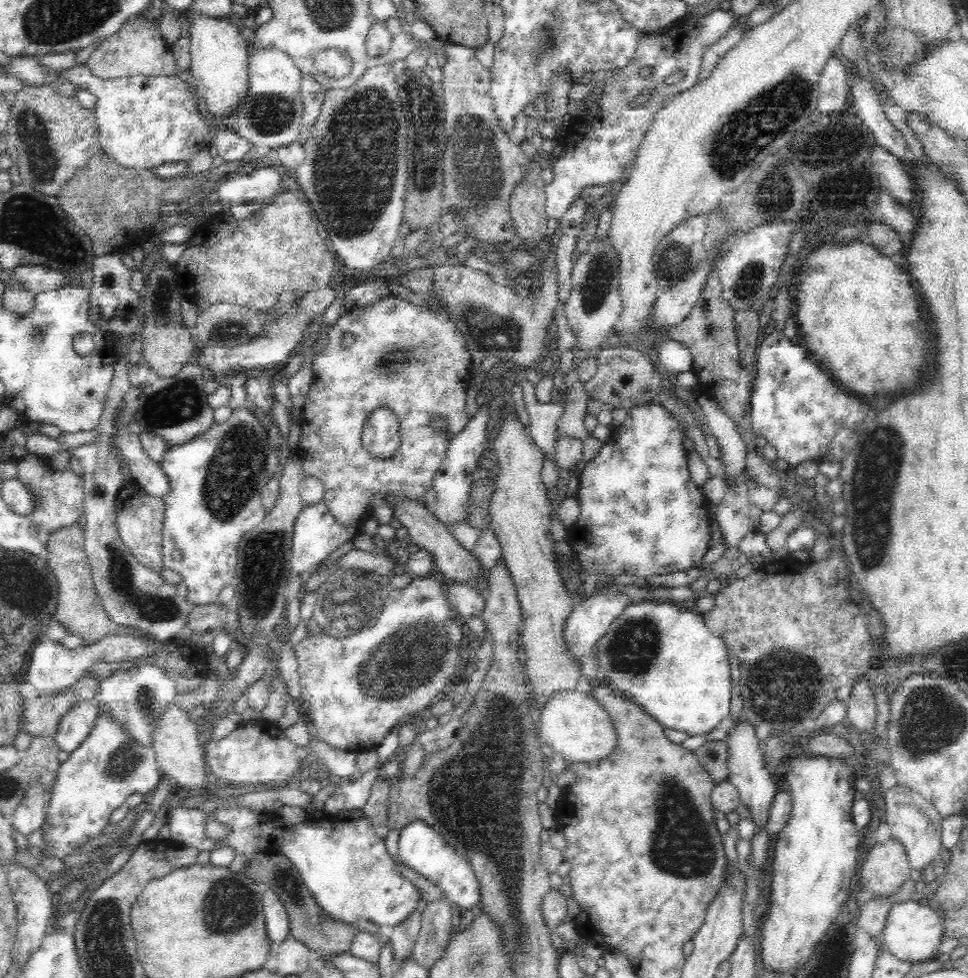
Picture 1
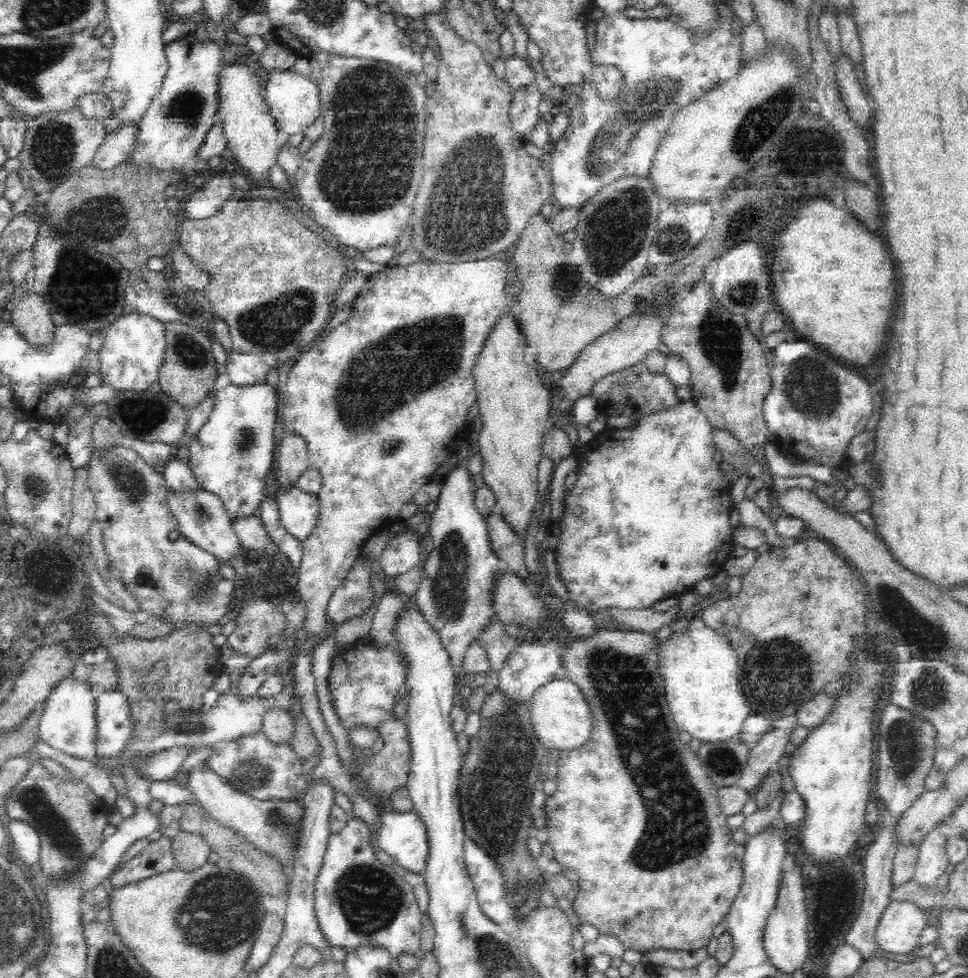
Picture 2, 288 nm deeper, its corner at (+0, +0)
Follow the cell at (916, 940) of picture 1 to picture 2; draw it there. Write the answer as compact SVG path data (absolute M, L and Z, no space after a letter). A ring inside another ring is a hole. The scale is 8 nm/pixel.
M890 902L876 926L874 940L884 952L910 954L926 924L926 912L914 902Z

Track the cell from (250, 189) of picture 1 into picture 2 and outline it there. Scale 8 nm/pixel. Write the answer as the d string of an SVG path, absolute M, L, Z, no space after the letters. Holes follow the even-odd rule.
M232 174L206 180L206 184L182 202L182 216L186 220L206 220L214 216L224 202L234 198L234 186L230 182Z

